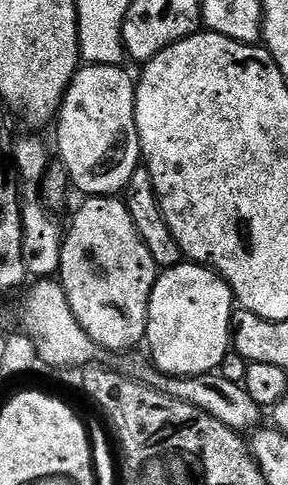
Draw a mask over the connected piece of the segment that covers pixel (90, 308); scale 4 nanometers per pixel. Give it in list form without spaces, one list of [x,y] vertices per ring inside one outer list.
[[[91,196],[82,201],[81,209],[74,214],[69,224],[69,233],[63,236],[59,244],[59,283],[78,326],[97,343],[98,349],[121,352],[145,335],[149,296],[158,278],[159,266],[143,246],[124,199],[117,196]]]

